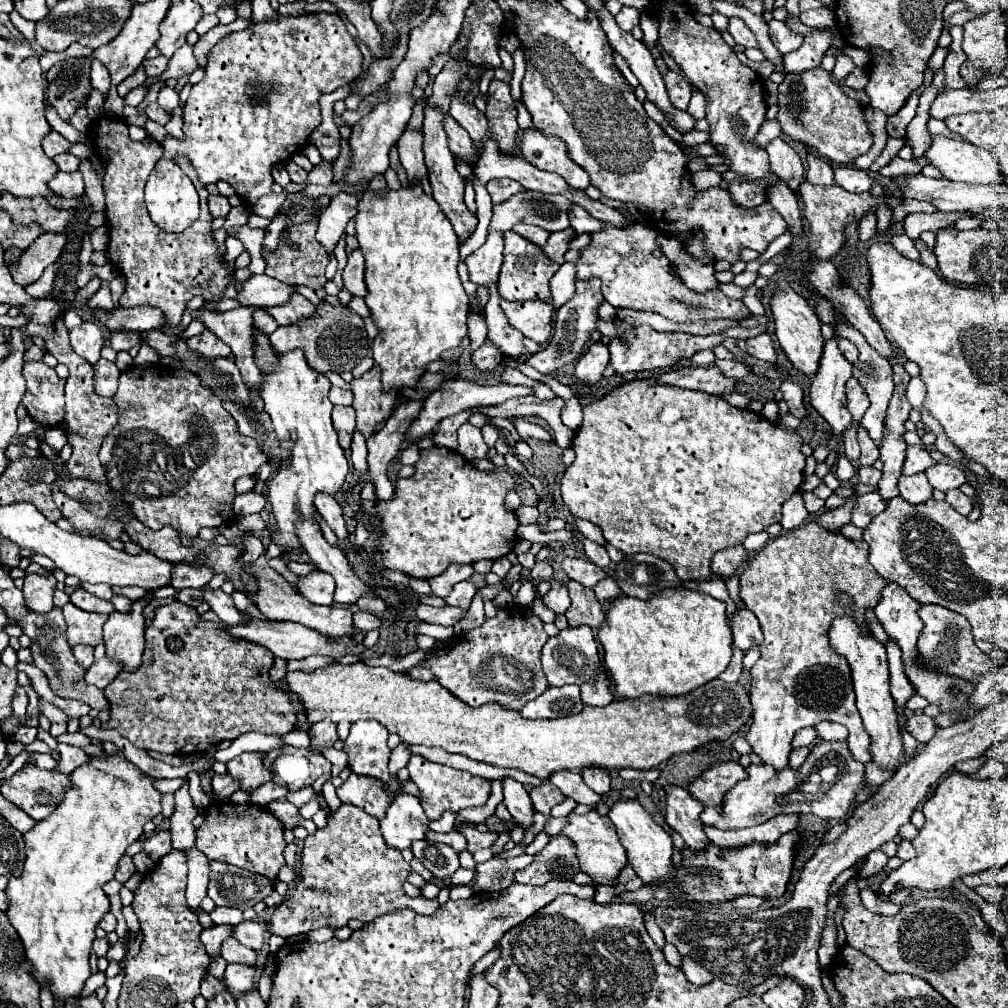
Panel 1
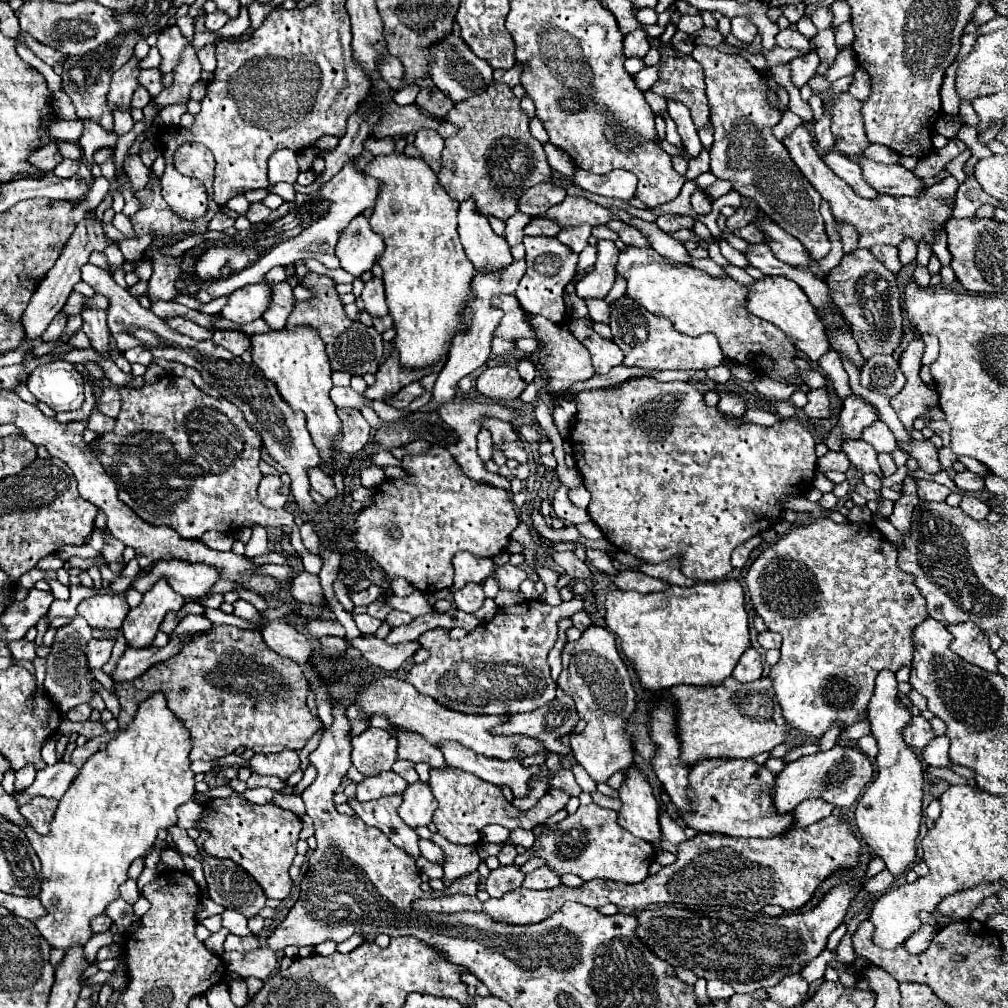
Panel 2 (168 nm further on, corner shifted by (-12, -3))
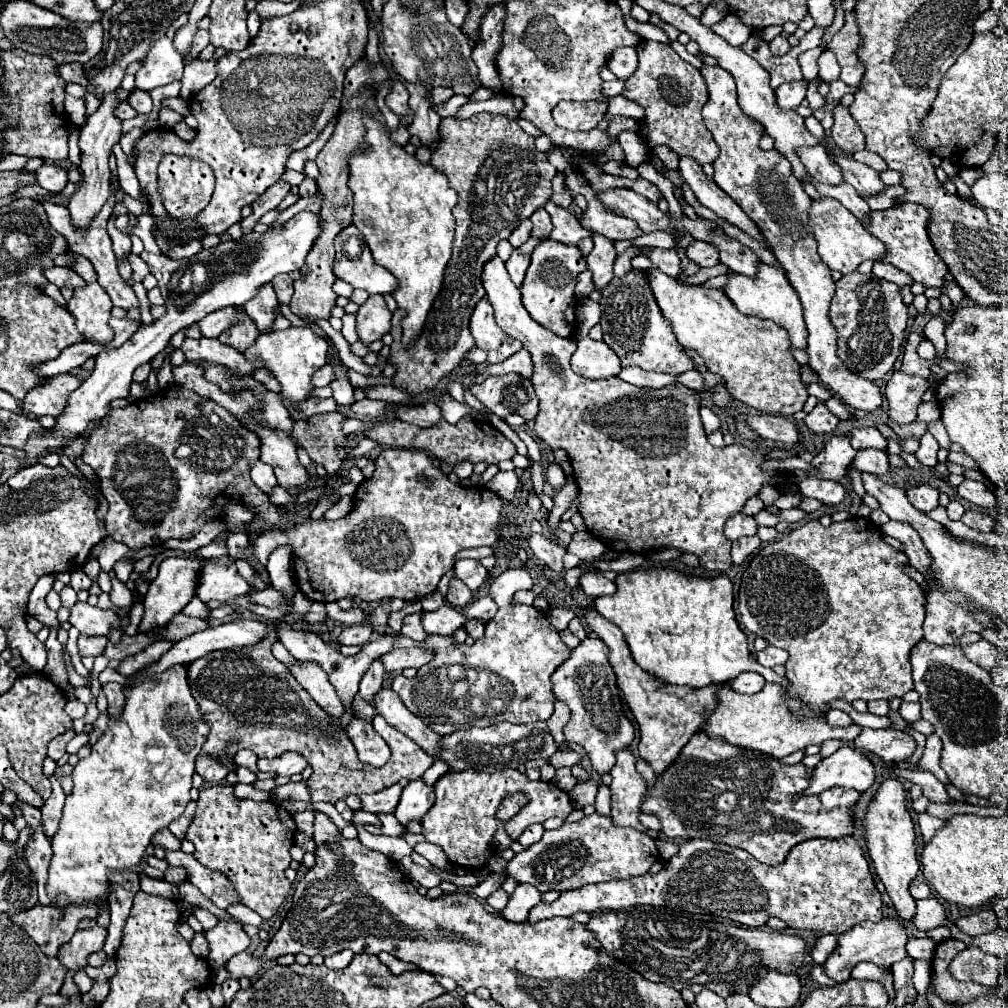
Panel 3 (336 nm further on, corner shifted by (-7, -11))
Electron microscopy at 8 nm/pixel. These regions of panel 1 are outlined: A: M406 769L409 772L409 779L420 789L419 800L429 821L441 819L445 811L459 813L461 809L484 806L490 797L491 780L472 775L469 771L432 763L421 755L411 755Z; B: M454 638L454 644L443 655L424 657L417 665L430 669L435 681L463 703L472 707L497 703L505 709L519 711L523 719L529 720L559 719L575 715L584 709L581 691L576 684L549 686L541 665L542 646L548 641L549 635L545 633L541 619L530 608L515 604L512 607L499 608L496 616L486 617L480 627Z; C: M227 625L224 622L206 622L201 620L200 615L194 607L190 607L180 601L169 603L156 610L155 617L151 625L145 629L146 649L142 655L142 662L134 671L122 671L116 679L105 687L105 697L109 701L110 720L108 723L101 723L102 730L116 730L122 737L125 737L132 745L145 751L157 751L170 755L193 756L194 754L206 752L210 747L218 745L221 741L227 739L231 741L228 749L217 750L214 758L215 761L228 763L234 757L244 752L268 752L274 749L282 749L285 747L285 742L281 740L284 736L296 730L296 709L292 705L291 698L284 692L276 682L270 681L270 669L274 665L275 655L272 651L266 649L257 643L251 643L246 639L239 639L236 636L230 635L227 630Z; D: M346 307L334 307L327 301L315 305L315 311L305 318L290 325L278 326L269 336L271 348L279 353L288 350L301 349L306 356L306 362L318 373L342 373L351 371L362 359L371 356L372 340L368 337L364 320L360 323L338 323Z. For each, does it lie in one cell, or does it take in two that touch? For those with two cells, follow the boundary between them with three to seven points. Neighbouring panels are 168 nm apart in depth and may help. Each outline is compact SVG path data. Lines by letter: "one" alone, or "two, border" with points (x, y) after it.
A: one
B: two, border (548, 685), (533, 698), (519, 712)
C: two, border (280, 738), (276, 734), (249, 731), (240, 734), (233, 742)
D: one

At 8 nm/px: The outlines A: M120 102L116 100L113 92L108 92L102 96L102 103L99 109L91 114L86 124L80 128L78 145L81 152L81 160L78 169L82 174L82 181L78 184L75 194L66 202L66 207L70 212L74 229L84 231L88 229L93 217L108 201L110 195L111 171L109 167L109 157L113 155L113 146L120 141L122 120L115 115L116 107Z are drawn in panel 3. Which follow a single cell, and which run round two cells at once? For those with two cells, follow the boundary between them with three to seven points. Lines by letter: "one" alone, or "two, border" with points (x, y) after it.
A: one

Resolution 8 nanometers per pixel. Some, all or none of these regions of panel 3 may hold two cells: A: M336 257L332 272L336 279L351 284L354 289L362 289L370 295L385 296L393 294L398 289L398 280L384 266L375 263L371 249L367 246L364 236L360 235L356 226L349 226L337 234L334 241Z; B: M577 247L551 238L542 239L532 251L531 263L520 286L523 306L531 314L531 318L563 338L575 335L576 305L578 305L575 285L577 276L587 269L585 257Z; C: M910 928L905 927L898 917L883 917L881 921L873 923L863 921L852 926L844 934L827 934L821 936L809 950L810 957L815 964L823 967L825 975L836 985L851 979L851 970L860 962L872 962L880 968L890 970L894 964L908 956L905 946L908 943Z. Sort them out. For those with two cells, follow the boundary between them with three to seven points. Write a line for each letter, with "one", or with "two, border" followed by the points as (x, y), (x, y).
A: one
B: one
C: two, border (839, 935), (837, 944), (822, 964)

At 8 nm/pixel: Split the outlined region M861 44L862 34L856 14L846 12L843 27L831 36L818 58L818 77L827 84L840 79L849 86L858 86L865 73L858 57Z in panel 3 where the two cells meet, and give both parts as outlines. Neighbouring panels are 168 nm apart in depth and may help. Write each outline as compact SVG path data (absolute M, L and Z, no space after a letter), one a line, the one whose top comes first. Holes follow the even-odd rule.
M854 11L846 12L843 27L828 40L826 49L833 52L840 66L839 78L849 86L858 86L865 68L858 57L862 34Z
M824 49L818 58L818 77L827 84L839 80L840 66L831 50Z

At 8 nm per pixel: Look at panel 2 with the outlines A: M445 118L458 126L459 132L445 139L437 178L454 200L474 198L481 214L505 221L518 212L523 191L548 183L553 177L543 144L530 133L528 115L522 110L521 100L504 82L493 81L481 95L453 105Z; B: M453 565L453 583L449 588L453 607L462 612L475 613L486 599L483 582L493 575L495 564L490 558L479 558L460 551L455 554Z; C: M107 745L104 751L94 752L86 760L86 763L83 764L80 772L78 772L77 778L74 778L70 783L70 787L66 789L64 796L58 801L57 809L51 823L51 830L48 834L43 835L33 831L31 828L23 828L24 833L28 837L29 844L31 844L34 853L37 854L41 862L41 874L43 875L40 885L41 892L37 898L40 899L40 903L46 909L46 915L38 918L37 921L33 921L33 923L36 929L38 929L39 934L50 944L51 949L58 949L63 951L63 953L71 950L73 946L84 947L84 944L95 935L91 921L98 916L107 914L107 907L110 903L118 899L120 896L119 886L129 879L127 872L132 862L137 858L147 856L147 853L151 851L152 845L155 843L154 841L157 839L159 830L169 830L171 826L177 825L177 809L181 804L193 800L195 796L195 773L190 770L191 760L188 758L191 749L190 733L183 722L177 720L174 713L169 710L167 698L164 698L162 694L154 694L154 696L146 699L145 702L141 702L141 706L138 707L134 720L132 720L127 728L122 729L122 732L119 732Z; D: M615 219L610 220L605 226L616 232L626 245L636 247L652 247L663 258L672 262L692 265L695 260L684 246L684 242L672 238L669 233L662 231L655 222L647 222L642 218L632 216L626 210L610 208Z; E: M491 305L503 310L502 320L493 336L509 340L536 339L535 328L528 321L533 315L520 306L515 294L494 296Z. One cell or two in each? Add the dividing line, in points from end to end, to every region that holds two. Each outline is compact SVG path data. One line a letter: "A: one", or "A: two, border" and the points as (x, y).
A: one
B: two, border (482, 583), (468, 582), (452, 594)
C: one
D: two, border (615, 219), (620, 219), (633, 225), (646, 238), (650, 246)
E: one

